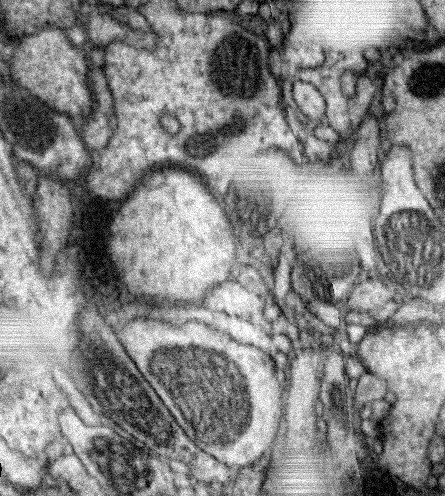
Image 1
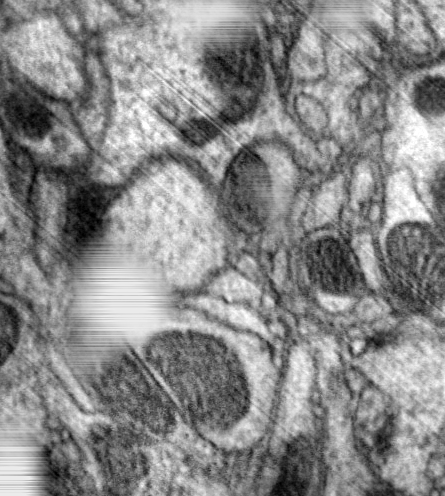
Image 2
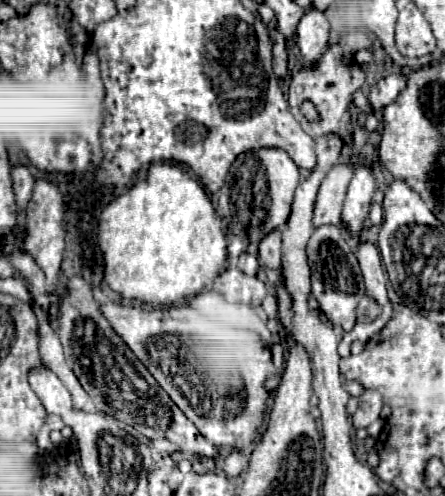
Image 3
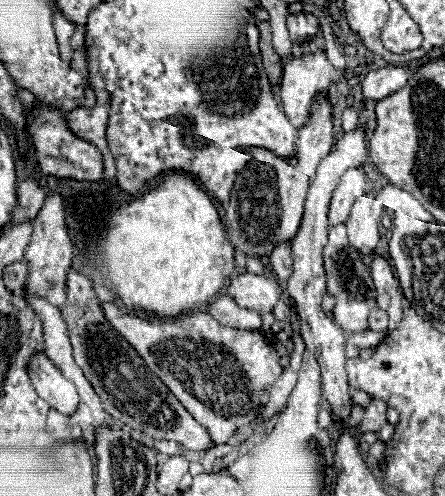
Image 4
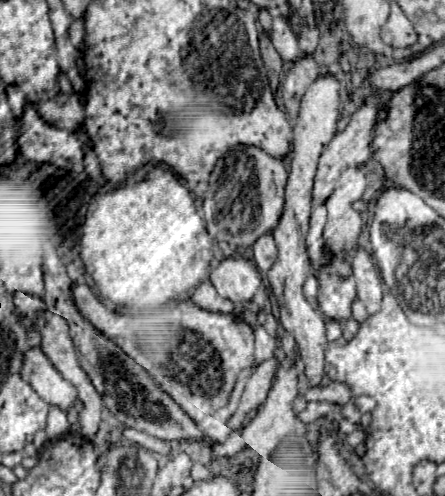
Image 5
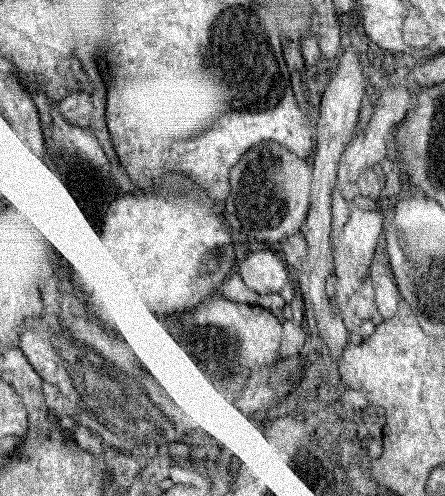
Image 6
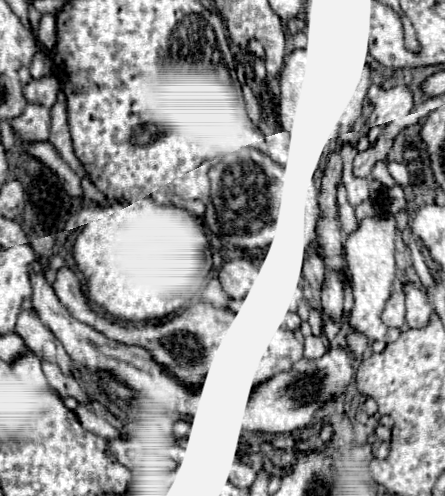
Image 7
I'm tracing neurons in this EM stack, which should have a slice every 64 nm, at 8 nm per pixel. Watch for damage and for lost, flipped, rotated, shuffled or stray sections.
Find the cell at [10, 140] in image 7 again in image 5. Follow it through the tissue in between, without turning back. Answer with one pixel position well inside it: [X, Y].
[17, 98]

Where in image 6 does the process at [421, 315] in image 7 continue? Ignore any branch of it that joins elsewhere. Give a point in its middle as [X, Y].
[387, 299]

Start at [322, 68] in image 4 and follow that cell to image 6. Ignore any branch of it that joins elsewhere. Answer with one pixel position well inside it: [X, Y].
[316, 90]

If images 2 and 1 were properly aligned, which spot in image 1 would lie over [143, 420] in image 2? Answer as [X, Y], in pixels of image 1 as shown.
[145, 433]

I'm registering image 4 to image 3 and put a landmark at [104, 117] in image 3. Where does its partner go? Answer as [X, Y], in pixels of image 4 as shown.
[114, 122]

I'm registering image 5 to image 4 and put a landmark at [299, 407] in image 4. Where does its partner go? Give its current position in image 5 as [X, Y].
[279, 394]

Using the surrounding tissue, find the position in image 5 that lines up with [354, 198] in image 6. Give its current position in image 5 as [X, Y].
[335, 198]

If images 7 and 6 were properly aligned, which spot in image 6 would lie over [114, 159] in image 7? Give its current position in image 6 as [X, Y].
[150, 154]

